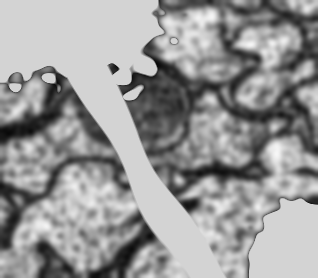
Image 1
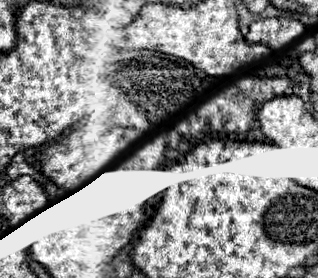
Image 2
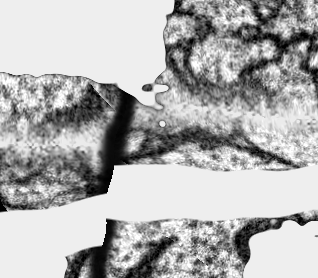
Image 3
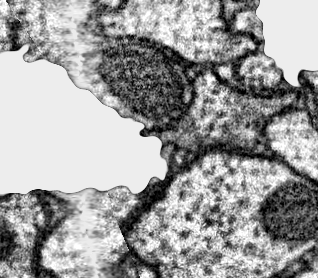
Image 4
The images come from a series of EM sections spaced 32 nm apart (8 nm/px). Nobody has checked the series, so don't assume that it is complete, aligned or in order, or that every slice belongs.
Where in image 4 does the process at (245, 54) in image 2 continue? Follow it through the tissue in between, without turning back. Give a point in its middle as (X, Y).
(190, 23)

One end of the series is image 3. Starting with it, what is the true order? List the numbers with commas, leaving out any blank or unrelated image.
3, 1, 4, 2

